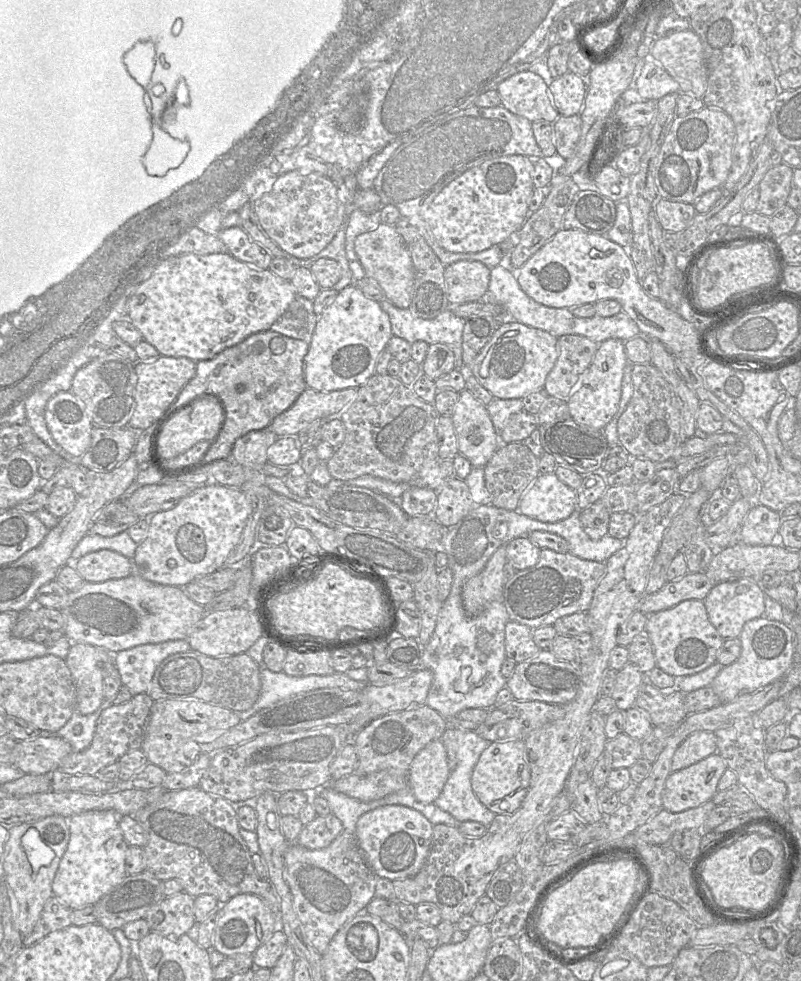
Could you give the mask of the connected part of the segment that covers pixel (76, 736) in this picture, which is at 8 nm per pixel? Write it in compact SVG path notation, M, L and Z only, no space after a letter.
M104 699L100 707L89 715L81 715L74 711L68 722L57 731L41 731L41 737L61 737L72 747L73 752L80 752L90 746L96 731L97 721L101 713L113 705Z

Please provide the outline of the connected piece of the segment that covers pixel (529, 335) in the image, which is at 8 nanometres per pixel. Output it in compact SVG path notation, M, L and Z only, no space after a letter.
M506 322L497 329L472 365L466 367L466 374L472 374L495 398L521 399L537 390L544 390L547 375L554 367L558 358L557 342L558 337L541 329L533 328L519 322Z

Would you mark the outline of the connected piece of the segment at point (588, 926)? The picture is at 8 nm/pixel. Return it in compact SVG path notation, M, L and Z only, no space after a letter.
M631 860L587 866L547 895L534 923L536 934L557 951L592 946L613 929L638 888L638 879L638 868Z

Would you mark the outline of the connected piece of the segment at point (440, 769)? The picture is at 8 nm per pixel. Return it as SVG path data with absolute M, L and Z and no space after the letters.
M441 739L423 747L408 770L408 788L423 803L432 803L441 794L449 777L447 751Z

